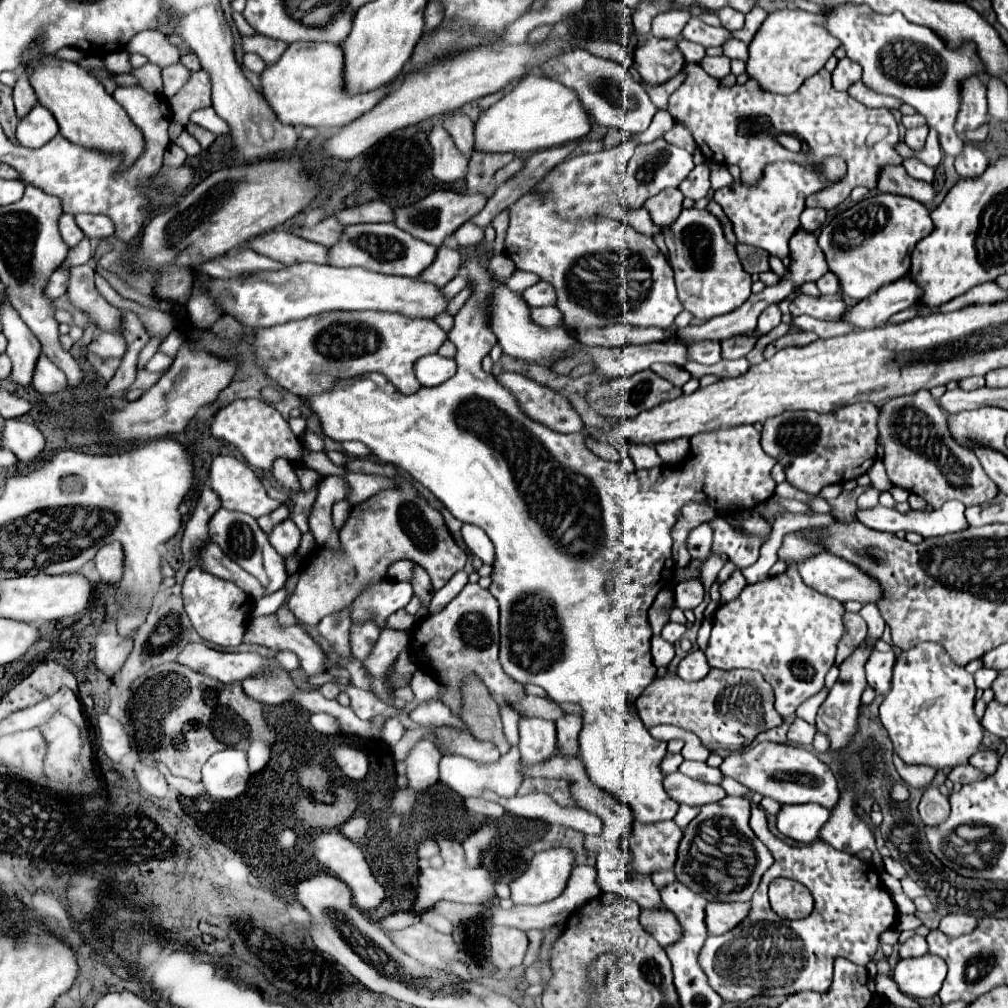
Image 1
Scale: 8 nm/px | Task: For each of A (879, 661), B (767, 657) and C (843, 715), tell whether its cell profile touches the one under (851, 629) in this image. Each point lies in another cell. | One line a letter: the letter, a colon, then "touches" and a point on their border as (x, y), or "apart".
A: apart
B: touches (840, 638)
C: touches (852, 652)

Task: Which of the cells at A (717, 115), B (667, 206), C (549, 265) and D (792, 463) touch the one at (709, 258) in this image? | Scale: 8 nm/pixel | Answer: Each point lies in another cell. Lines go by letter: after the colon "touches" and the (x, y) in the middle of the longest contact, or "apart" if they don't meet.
A: apart
B: touches (674, 219)
C: touches (675, 284)
D: apart

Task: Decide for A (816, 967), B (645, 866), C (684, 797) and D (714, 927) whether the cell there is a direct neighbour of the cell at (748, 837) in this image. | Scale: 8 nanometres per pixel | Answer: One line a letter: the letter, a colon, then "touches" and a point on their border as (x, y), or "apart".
A: touches (765, 846)
B: touches (677, 849)
C: touches (713, 802)
D: touches (729, 901)

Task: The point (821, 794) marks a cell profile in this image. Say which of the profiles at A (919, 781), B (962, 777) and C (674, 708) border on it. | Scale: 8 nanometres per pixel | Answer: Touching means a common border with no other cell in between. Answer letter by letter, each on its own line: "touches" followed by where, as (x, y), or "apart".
A: apart
B: apart
C: touches (740, 750)

